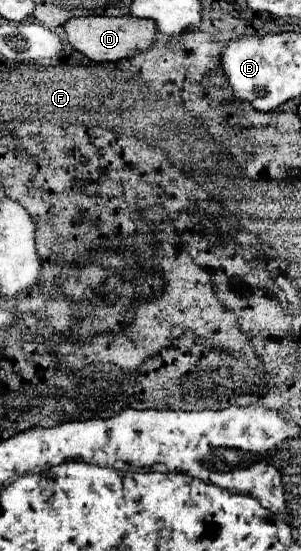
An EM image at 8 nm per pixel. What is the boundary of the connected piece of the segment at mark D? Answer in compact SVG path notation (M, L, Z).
M72 17L64 23L68 43L92 61L120 61L132 57L136 51L146 51L156 41L156 23L140 17Z

